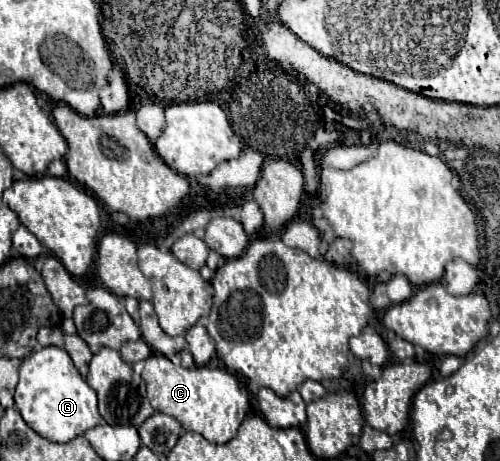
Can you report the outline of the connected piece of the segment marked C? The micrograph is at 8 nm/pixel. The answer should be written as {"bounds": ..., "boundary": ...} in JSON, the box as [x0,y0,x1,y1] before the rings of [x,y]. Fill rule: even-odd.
{"bounds":[120,339,248,445],"boundary":[[[142,339],[128,341],[120,347],[120,357],[128,365],[133,365],[133,371],[141,373],[142,379],[146,381],[148,401],[156,411],[174,417],[186,431],[200,433],[210,443],[222,445],[228,443],[232,437],[236,437],[236,431],[248,413],[248,395],[240,391],[238,379],[234,375],[230,375],[224,369],[212,369],[212,367],[186,369],[174,365],[164,355],[158,353],[150,355],[150,353],[152,353],[150,347]]]}

